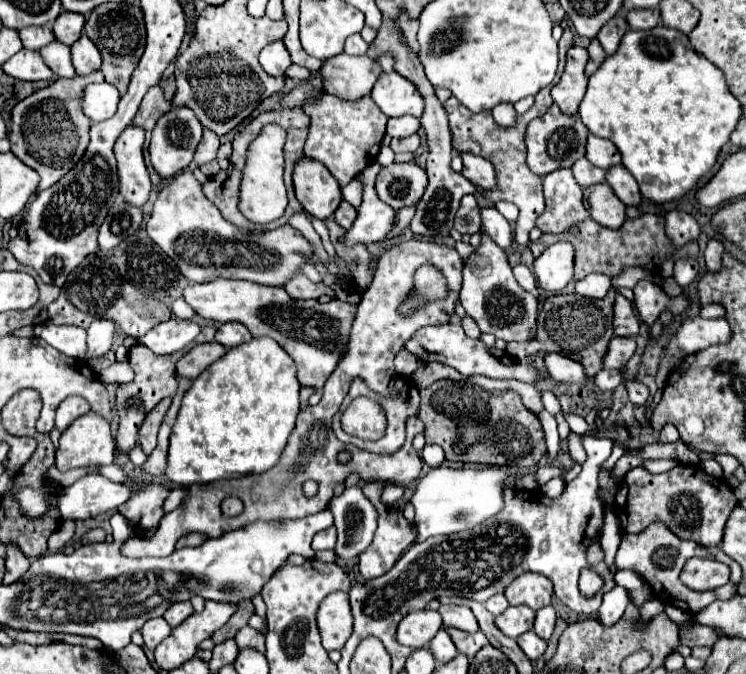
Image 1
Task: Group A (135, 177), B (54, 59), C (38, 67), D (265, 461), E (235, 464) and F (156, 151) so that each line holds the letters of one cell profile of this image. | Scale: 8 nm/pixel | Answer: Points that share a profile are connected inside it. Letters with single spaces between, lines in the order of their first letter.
A
B
C
D E
F

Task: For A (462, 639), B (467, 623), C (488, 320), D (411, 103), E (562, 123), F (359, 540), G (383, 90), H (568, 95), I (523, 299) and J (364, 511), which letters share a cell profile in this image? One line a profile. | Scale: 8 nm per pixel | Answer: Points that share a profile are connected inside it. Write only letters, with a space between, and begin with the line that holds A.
A
B
C I
D G
E
F J
H

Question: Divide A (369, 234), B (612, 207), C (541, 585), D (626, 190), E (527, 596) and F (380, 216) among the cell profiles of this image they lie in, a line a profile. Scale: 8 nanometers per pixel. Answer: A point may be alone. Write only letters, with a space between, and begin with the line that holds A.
A F
B
C E
D

